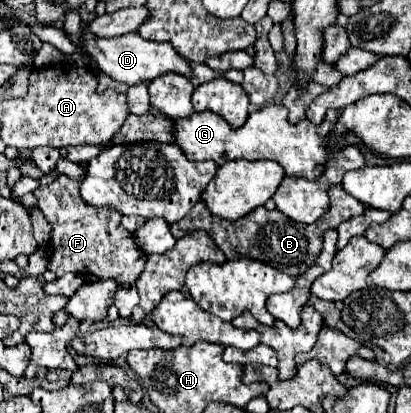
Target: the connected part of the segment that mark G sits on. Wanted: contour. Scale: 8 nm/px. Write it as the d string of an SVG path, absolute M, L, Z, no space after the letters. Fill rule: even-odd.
M271 104L271 106L263 106L261 110L257 112L251 112L247 116L247 122L233 130L219 114L213 114L213 112L195 112L193 116L189 118L183 118L183 120L177 120L175 122L175 142L183 148L185 156L191 160L191 162L199 162L199 160L213 160L217 162L217 166L223 166L225 162L229 160L237 160L237 158L245 158L245 160L275 160L279 162L285 172L289 176L305 176L305 178L317 178L323 174L323 168L327 164L327 158L331 156L329 154L329 146L327 142L331 140L329 134L333 129L333 120L324 119L321 124L315 126L311 120L301 120L299 124L291 124L287 120L287 112L285 112L285 106L283 104Z

